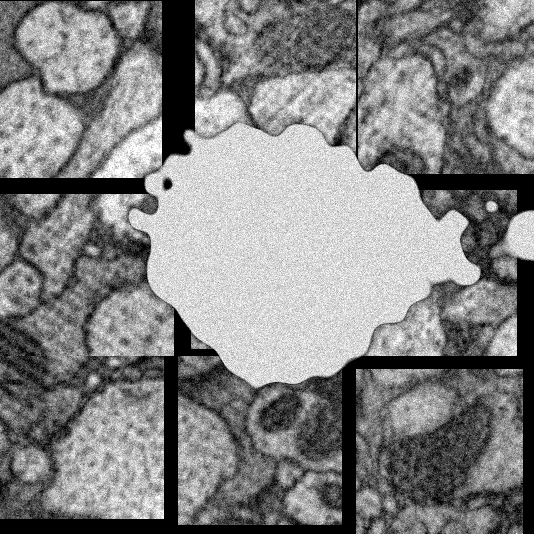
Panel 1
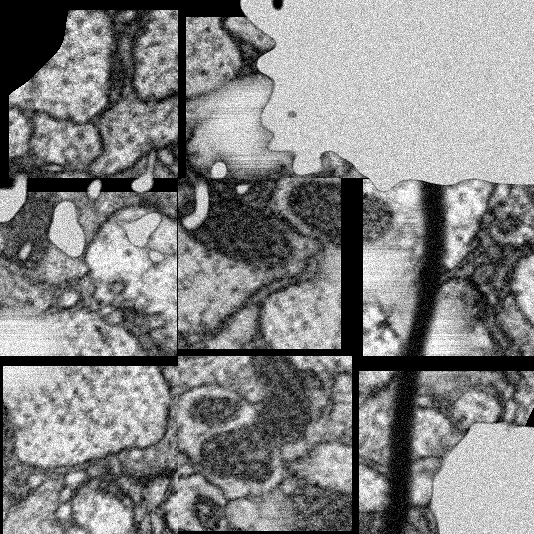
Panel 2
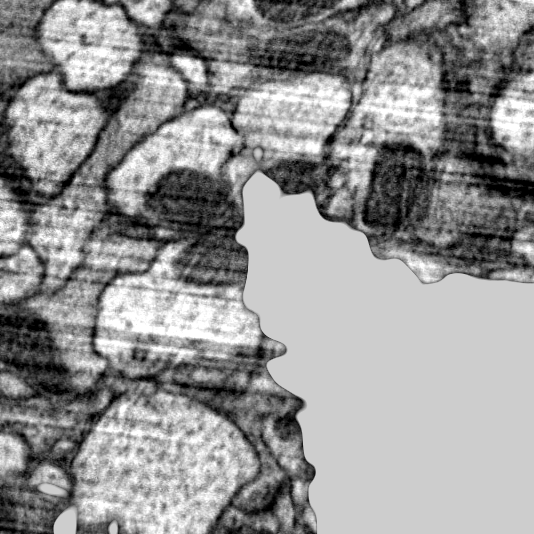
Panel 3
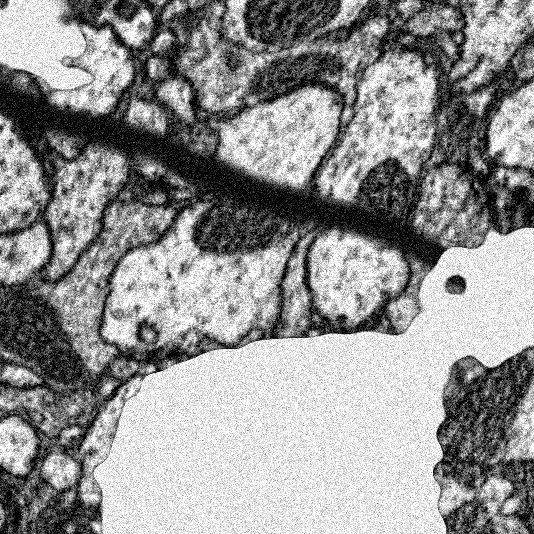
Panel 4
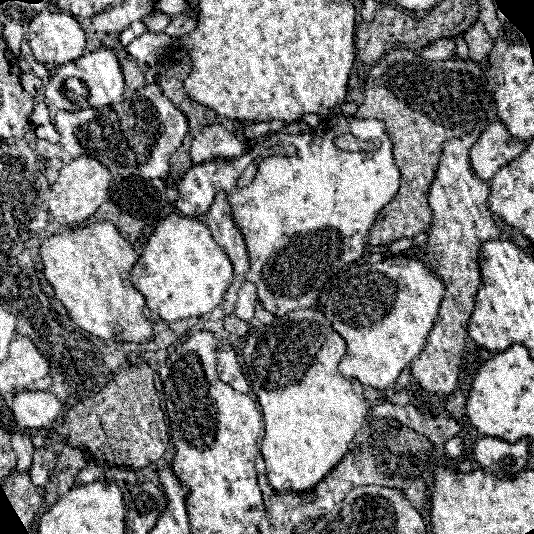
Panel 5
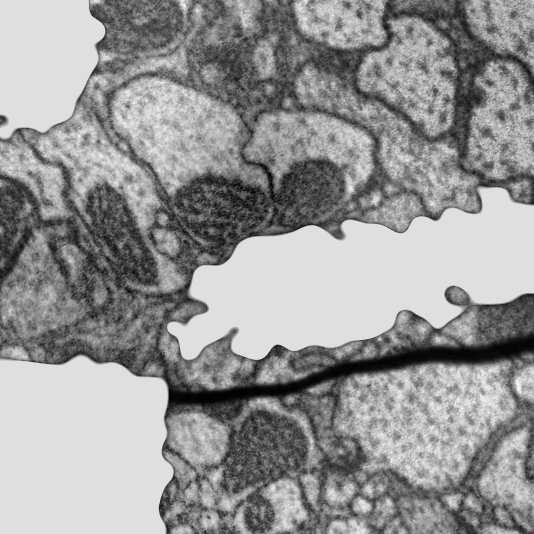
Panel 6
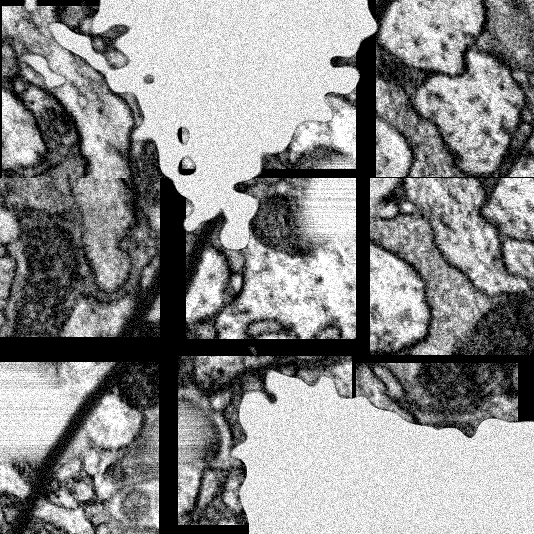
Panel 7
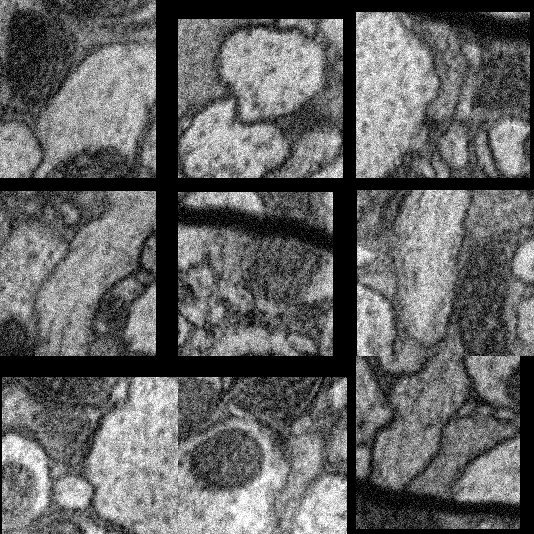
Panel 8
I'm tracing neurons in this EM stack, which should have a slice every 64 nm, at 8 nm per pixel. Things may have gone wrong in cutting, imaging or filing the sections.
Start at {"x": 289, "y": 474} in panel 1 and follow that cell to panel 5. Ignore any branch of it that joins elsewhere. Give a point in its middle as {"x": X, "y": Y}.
{"x": 135, "y": 78}

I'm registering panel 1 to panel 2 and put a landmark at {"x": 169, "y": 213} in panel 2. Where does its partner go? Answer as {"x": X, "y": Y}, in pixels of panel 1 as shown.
{"x": 137, "y": 284}

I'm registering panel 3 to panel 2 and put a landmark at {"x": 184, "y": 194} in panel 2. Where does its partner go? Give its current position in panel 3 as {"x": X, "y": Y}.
{"x": 166, "y": 254}

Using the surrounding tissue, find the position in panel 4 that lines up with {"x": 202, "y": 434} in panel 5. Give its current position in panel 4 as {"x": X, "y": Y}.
{"x": 384, "y": 173}

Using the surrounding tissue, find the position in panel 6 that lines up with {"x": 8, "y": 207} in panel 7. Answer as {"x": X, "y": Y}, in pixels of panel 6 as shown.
{"x": 12, "y": 338}

